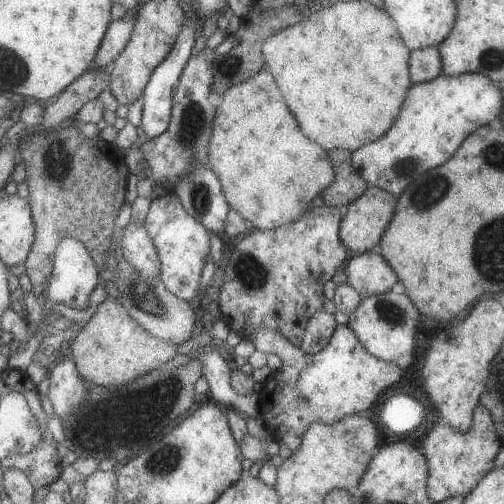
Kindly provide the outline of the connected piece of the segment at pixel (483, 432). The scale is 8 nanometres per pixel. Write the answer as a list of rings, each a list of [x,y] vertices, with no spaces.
[[[479,404],[473,412],[473,425],[469,431],[462,432],[448,422],[439,422],[432,428],[423,442],[422,450],[428,461],[427,493],[435,502],[439,503],[456,495],[466,496],[492,469],[495,468],[494,459],[500,452],[501,438],[496,423],[490,411]]]

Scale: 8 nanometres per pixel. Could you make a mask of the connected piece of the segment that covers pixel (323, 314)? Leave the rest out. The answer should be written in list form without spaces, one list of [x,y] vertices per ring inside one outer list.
[[[324,309],[314,313],[305,328],[301,349],[308,354],[316,354],[324,350],[337,326],[333,314],[326,312]]]

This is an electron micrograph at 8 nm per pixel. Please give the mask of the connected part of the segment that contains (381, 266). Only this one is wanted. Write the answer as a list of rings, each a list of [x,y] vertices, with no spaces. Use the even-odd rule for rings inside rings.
[[[373,251],[361,253],[346,263],[347,283],[365,299],[390,291],[398,276],[386,259]]]

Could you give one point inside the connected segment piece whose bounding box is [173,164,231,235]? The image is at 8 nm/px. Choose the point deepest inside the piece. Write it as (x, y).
(201, 194)

